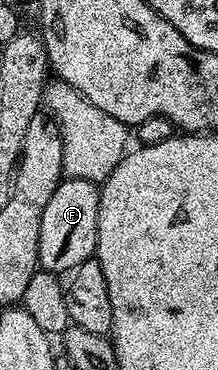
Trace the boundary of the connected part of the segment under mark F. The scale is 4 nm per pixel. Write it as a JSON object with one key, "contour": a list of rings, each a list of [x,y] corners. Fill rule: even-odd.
{"contour":[[[66,177],[52,191],[44,215],[40,215],[38,264],[47,273],[66,275],[77,265],[91,260],[98,251],[99,186],[88,179]]]}

